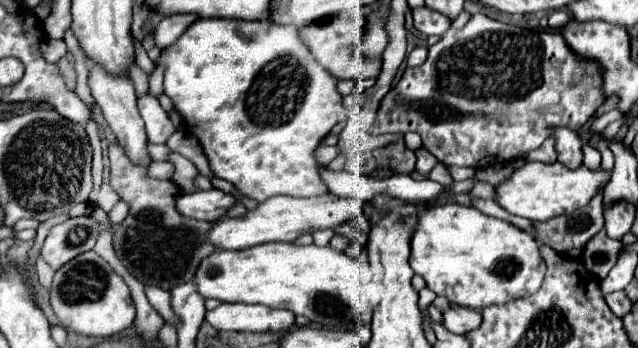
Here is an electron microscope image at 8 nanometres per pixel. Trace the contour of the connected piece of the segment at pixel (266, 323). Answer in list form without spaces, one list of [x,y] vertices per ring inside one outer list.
[[[221,304],[207,312],[205,320],[215,330],[235,332],[285,332],[295,326],[293,312],[259,304]]]

